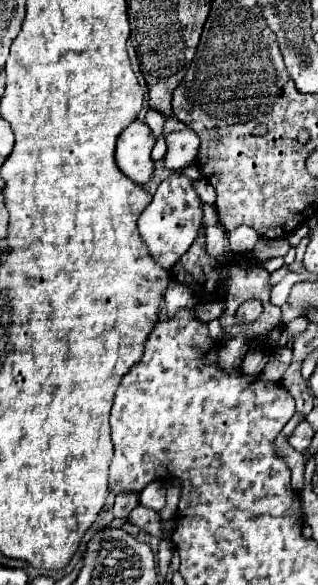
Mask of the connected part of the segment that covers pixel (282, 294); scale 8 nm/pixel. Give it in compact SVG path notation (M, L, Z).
M288 273L278 285L274 285L272 287L272 295L270 295L270 301L274 303L274 305L284 305L286 303L286 299L288 299L288 295L290 295L290 289L292 289L292 285L294 283L298 283L298 281L302 281L300 279L300 273Z

